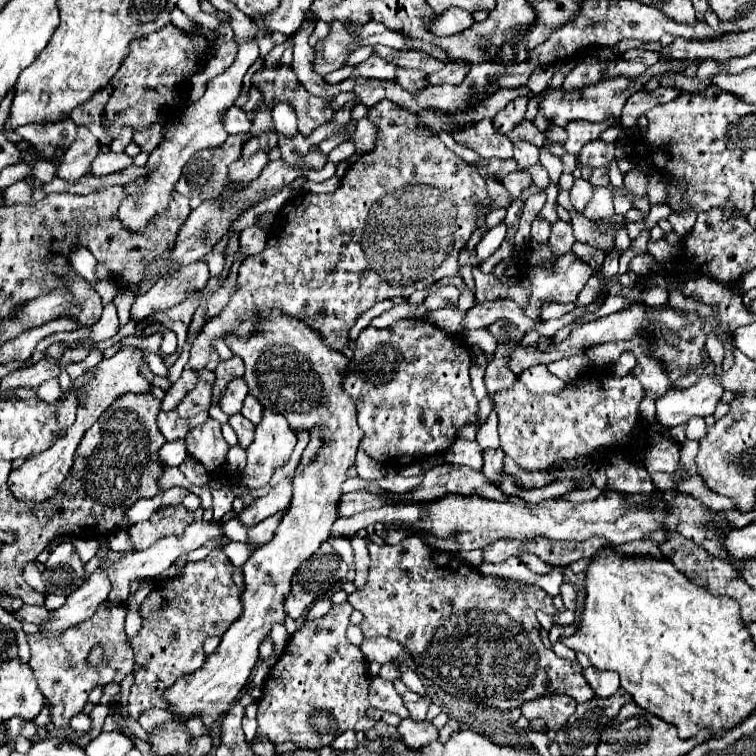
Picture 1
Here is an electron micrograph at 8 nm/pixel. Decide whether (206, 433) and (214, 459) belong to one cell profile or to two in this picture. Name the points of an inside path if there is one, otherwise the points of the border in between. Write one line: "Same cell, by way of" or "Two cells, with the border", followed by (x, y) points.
Same cell, by way of (206, 446)

